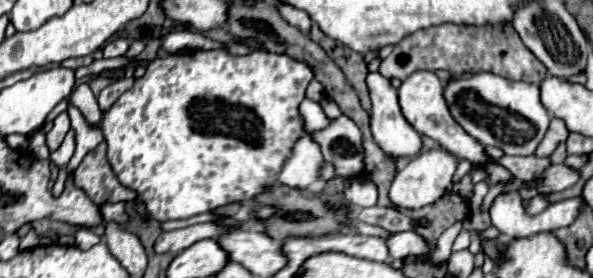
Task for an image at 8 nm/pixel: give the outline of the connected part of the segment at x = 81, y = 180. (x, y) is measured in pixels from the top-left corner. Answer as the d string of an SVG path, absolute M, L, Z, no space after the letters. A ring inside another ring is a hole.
M102 142L94 152L88 152L74 172L74 186L84 190L94 204L104 202L132 202L136 192L128 190L114 176L106 160L106 144Z

